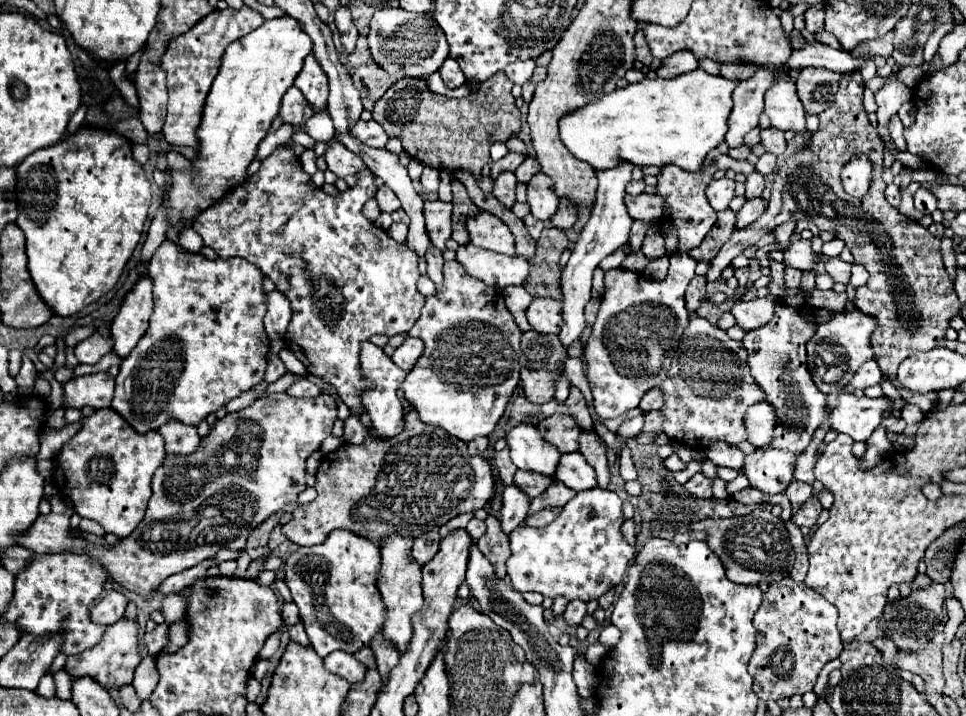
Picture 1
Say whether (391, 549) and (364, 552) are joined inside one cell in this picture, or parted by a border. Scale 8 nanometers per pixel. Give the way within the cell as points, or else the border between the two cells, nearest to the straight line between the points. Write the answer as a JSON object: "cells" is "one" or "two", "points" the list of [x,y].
{"cells":"two","points":[[380,546],[381,572],[379,573],[379,579],[377,579],[377,587],[381,592],[383,603],[386,607],[386,621],[381,631]]}

